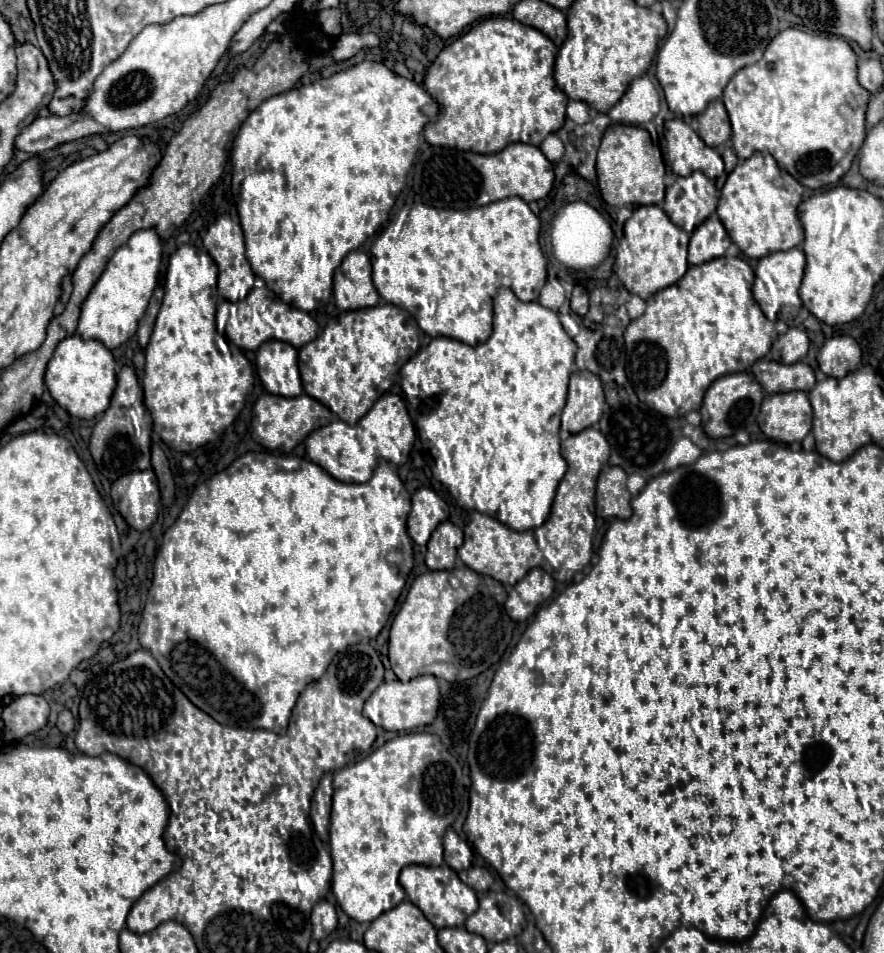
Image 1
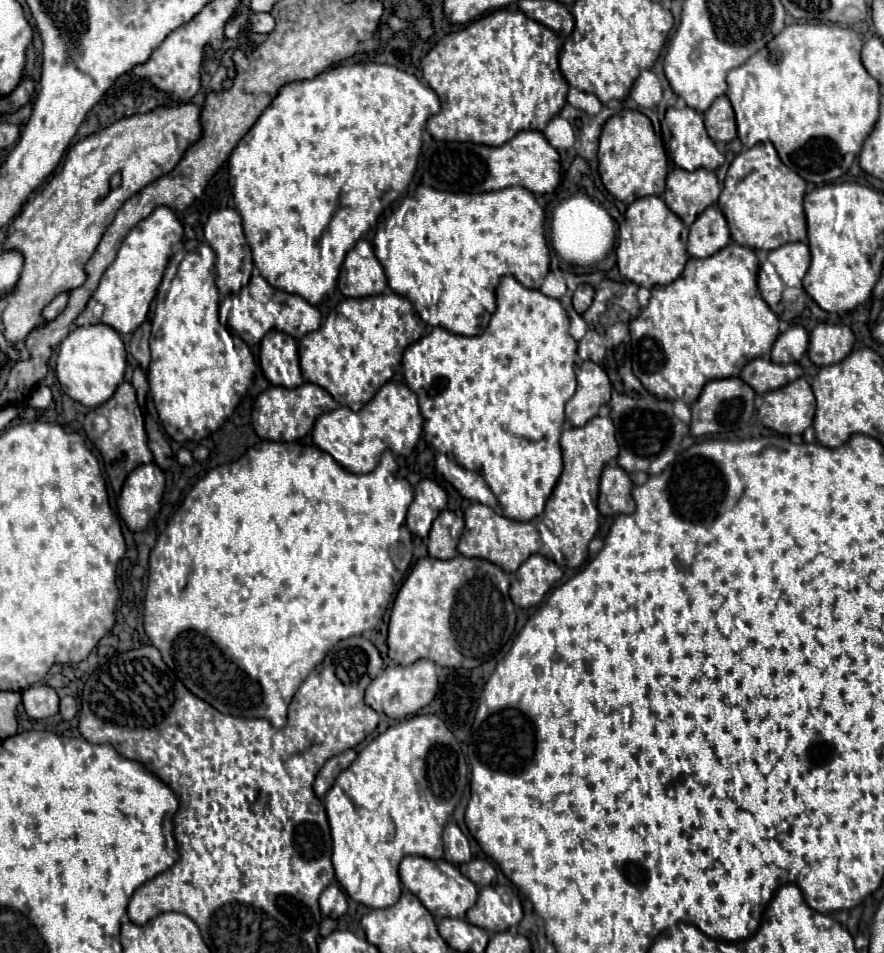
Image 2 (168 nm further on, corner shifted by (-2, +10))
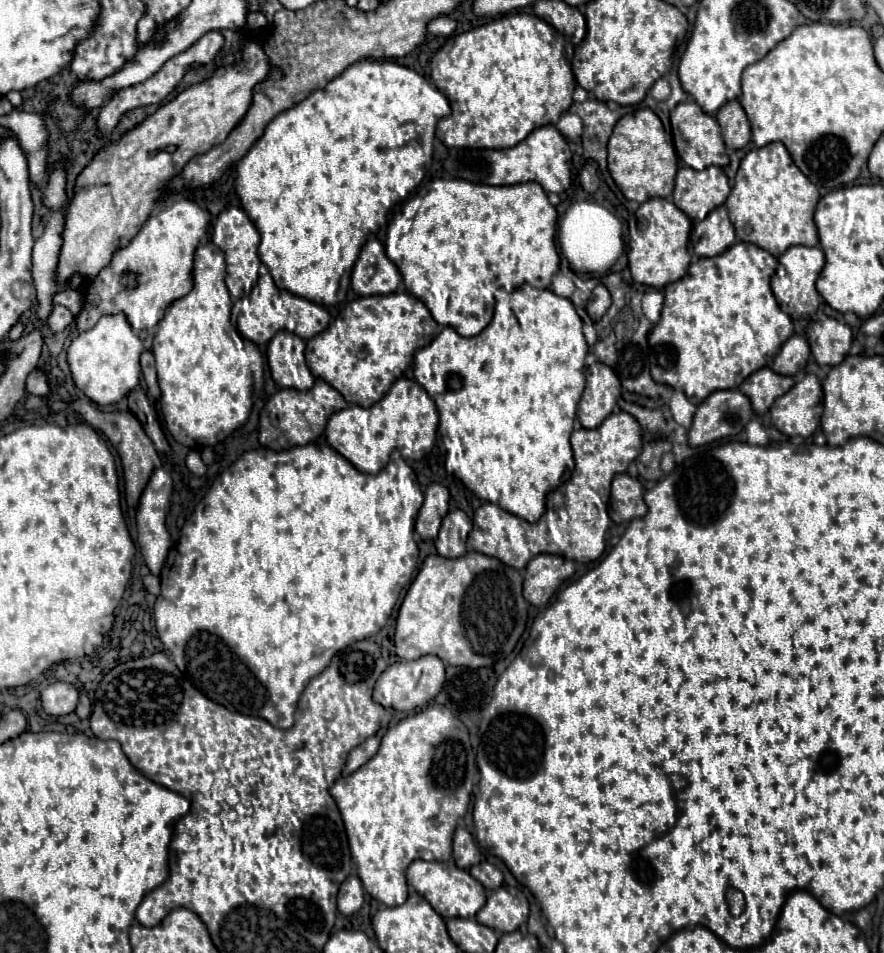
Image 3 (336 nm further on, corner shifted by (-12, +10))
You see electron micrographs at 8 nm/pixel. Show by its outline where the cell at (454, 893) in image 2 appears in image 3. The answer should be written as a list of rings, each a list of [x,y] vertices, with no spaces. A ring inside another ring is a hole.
[[[414,860],[408,866],[408,884],[420,892],[430,906],[444,918],[474,918],[476,912],[486,902],[486,890],[480,882],[476,882],[466,870],[460,870],[454,862],[426,862]]]

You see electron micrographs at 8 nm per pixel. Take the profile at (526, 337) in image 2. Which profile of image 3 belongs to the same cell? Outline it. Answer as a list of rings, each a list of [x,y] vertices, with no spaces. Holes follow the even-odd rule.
[[[524,284],[522,288],[518,288],[514,292],[504,291],[501,293],[496,300],[492,322],[478,336],[464,338],[464,336],[456,334],[456,330],[444,328],[432,340],[432,344],[418,349],[413,359],[414,379],[436,402],[436,408],[438,408],[438,414],[440,414],[436,444],[440,446],[440,450],[446,456],[446,472],[460,478],[464,482],[464,486],[470,488],[480,500],[502,506],[510,514],[516,514],[518,518],[524,518],[528,522],[536,522],[544,514],[544,502],[546,502],[548,490],[552,490],[552,486],[564,484],[572,476],[574,456],[572,456],[570,436],[574,430],[578,400],[580,400],[585,388],[584,360],[586,354],[588,354],[588,344],[584,340],[582,320],[576,314],[576,308],[572,306],[572,302],[568,298],[560,298],[558,294],[552,294],[550,290],[538,290],[530,284]]]

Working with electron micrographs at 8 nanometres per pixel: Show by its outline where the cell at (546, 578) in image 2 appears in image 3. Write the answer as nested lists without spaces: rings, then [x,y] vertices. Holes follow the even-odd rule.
[[[538,554],[526,566],[524,598],[534,606],[546,606],[558,586],[574,574],[574,562],[556,554]]]

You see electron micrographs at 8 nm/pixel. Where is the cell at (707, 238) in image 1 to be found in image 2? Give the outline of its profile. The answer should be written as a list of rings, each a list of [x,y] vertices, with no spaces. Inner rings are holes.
[[[714,204],[706,208],[690,226],[688,254],[694,258],[706,258],[722,250],[730,242],[730,230],[724,214]]]

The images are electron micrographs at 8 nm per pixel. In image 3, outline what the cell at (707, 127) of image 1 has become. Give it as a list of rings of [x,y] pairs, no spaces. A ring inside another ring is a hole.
[[[738,100],[726,102],[718,110],[716,120],[720,124],[722,138],[724,138],[728,148],[738,150],[738,148],[744,148],[750,142],[750,124],[748,124],[746,112],[744,112],[744,108],[740,106]]]

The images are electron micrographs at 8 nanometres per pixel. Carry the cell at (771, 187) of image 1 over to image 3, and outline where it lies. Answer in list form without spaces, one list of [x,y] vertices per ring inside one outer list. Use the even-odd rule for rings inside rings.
[[[772,142],[764,148],[750,150],[742,158],[726,208],[740,242],[754,244],[778,258],[790,246],[818,244],[818,230],[814,224],[818,198],[818,188],[798,170],[786,146],[782,142]]]

